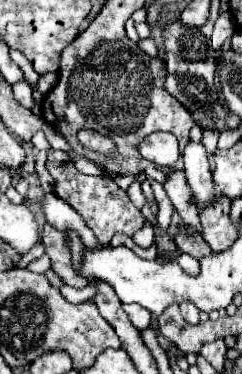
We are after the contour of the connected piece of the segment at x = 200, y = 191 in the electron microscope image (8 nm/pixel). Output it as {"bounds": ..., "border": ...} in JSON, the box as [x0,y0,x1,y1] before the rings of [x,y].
{"bounds":[183,142,217,210],"border":[[[189,142],[185,152],[183,152],[183,160],[185,160],[187,186],[193,194],[197,208],[201,210],[201,208],[205,208],[205,204],[209,204],[209,200],[217,198],[215,186],[213,186],[213,180],[211,180],[207,152],[205,152],[203,144]]]}

